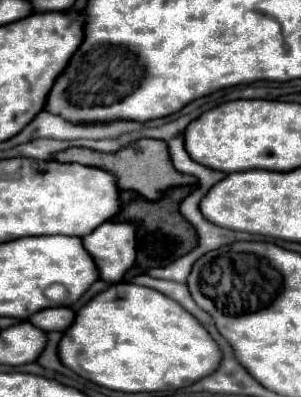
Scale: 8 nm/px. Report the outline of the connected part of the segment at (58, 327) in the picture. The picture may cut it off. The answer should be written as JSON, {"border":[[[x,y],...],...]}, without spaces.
{"border":[[[47,307],[31,315],[31,323],[41,331],[65,331],[75,319],[75,313],[69,307]]]}

